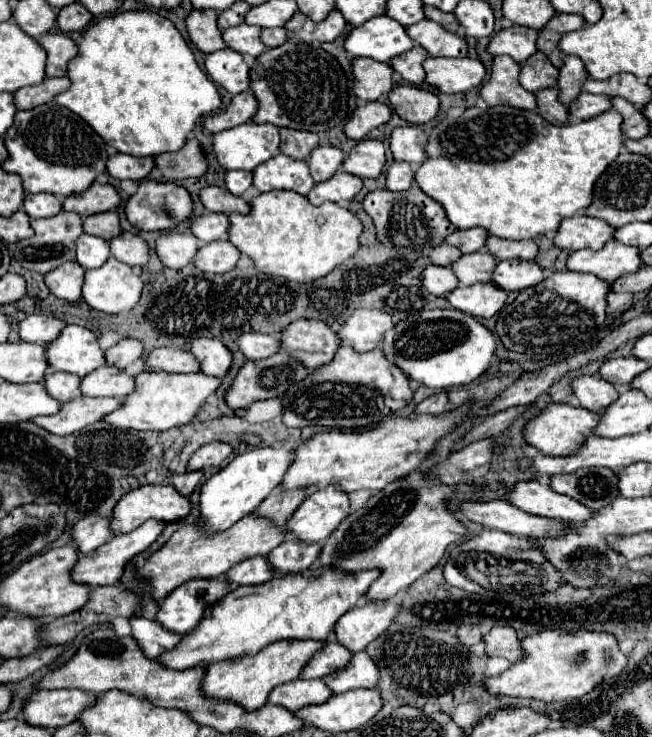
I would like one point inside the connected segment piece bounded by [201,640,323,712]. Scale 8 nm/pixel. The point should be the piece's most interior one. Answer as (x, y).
(247, 682)

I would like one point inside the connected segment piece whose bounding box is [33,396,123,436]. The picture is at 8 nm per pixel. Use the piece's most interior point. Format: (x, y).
(75, 415)

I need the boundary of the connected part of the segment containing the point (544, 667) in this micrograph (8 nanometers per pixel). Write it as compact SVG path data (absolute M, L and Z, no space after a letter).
M541 630L529 638L523 638L521 648L525 656L517 664L503 674L483 680L483 686L491 696L535 698L543 702L581 698L605 678L617 676L627 664L627 656L617 648L613 634L603 632L579 630L569 634L563 630Z

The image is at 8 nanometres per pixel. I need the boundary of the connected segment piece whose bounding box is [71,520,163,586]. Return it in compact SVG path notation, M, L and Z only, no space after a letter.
M147 520L145 524L141 524L139 528L135 528L133 532L129 534L119 534L119 536L113 536L109 542L105 542L103 546L99 546L97 550L93 550L91 554L83 554L73 570L71 570L71 580L77 582L77 584L87 584L87 586L109 586L109 584L115 584L121 574L123 574L123 568L125 564L141 554L151 542L155 542L155 538L161 534L163 530L163 522L155 522L155 520Z

